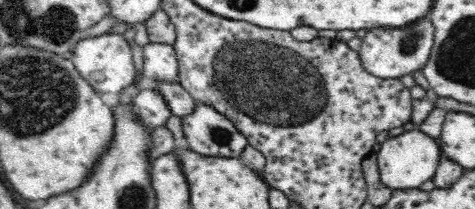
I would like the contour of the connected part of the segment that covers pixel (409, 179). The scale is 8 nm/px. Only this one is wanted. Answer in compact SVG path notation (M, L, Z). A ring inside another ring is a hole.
M419 128L408 131L399 130L385 135L378 143L376 151L381 181L390 189L419 188L423 182L433 179L443 157L438 139Z

